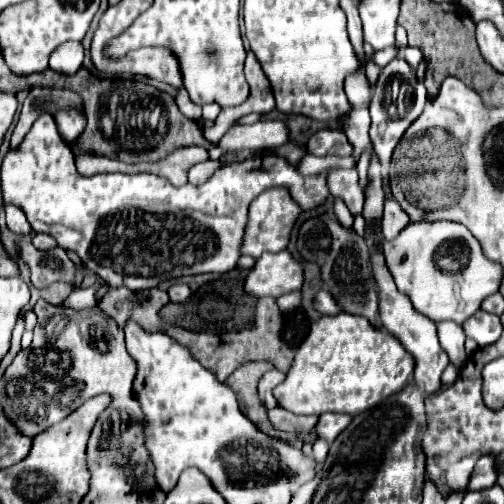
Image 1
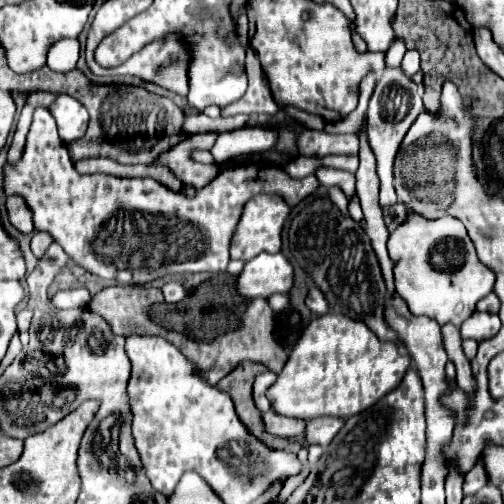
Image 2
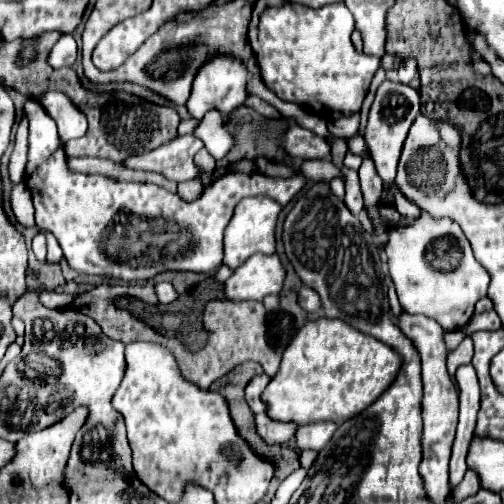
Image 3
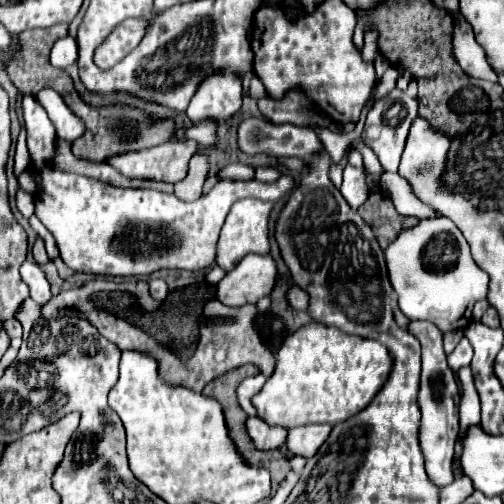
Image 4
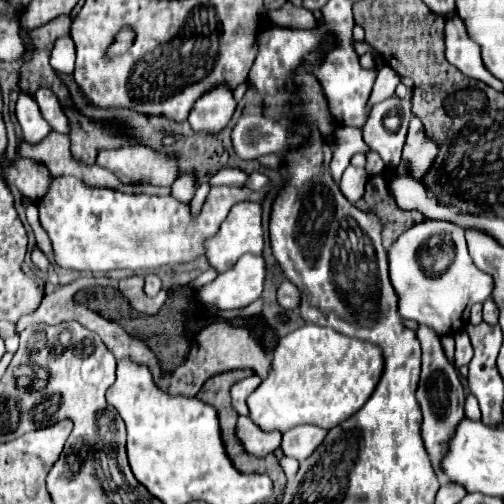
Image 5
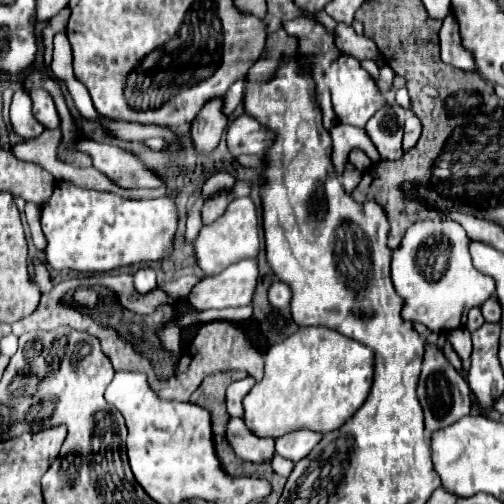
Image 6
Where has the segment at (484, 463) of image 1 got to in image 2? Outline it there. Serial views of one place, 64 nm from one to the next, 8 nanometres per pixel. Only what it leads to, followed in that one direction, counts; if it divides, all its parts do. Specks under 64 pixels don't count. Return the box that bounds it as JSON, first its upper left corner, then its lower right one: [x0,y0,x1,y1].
[462,462,488,496]

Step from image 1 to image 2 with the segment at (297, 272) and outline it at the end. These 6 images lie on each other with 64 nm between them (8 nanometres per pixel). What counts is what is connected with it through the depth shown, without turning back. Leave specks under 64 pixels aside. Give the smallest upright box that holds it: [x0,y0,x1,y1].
[236,252,292,298]

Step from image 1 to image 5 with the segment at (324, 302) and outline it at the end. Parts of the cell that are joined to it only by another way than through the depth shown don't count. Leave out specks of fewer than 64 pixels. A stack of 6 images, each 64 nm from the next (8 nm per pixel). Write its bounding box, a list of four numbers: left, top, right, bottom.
[276,282,300,310]

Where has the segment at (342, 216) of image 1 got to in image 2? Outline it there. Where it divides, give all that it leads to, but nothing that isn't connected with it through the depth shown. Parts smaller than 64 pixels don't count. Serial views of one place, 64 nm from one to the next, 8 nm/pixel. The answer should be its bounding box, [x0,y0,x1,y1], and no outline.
[328,186,349,215]

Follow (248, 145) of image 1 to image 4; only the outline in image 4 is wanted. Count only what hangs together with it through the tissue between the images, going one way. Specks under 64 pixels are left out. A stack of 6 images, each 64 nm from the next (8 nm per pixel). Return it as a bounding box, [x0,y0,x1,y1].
[186,122,216,144]

